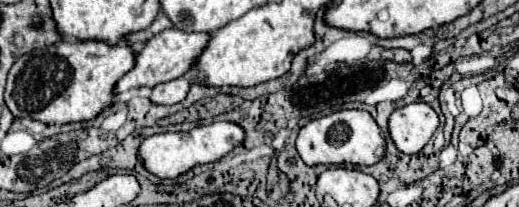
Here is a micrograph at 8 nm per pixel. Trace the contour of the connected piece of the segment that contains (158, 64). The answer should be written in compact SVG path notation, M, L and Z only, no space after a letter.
M167 29L159 35L155 35L147 47L137 55L137 63L135 67L117 83L117 89L115 93L121 93L121 91L127 91L131 87L155 87L163 81L171 81L171 79L177 79L185 73L189 73L195 63L199 61L203 49L207 47L211 35L209 33L203 33L203 31L197 31L197 33L185 33L185 31L179 31L179 29Z

